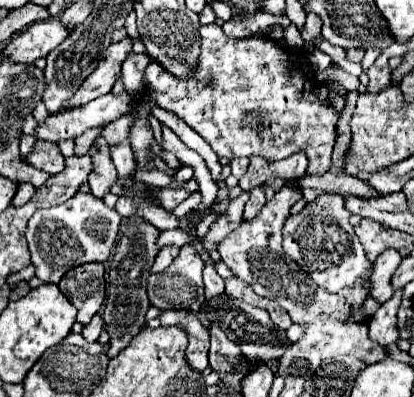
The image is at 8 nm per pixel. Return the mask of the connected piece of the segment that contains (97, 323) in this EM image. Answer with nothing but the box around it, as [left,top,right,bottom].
[81,315,103,343]

